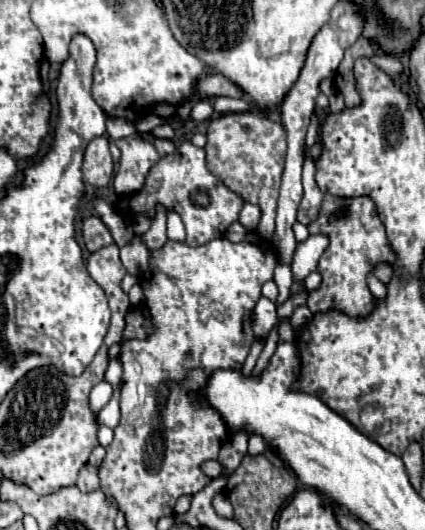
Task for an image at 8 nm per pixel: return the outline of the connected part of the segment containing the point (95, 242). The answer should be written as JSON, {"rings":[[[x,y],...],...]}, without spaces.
{"rings":[[[93,215],[83,221],[83,241],[85,241],[87,251],[95,253],[97,249],[113,243],[113,237],[109,229],[103,225],[103,221],[97,215]]]}

